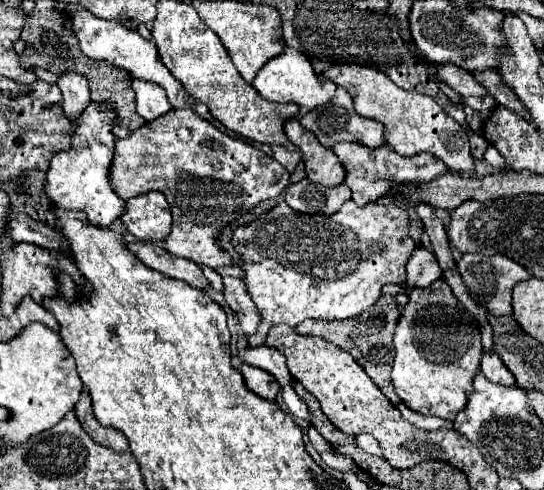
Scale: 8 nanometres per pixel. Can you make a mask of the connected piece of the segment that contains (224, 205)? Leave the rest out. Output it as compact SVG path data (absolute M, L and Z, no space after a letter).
M192 108L170 110L164 116L146 122L140 130L134 130L128 138L124 140L120 138L116 142L116 154L112 162L112 186L114 192L124 200L150 190L158 190L166 196L174 224L172 232L164 240L164 250L174 256L194 260L196 264L208 266L212 270L234 266L232 256L220 246L218 240L220 230L230 228L236 220L240 220L244 214L256 208L262 200L276 198L288 186L288 178L290 172L284 170L284 166L278 164L272 156L264 154L252 144L246 144L238 138L220 132L218 128L202 120Z

